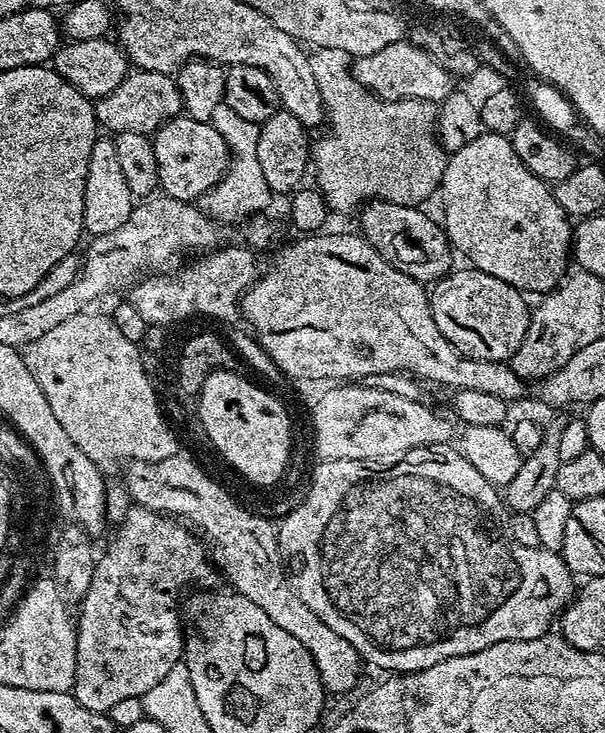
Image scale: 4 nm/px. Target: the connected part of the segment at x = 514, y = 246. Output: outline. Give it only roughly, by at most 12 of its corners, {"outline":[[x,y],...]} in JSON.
{"outline":[[485,130],[451,153],[448,243],[525,294],[569,271],[573,221]]}

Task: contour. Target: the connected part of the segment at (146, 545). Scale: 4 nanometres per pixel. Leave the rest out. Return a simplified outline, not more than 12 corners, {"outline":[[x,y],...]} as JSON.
{"outline":[[132,506],[76,626],[74,695],[107,714],[184,655],[178,605],[218,572]]}

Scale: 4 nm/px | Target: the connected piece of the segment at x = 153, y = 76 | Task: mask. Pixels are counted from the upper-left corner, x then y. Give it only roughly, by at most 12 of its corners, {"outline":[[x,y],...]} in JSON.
{"outline":[[129,71],[93,105],[109,133],[151,135],[183,109],[170,74]]}

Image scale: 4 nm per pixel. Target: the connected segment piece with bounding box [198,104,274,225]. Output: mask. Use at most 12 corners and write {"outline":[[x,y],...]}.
{"outline":[[220,104],[210,123],[230,159],[198,204],[221,225],[274,196],[258,166],[260,125]]}

